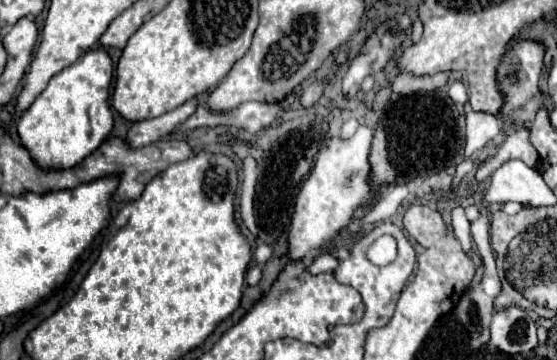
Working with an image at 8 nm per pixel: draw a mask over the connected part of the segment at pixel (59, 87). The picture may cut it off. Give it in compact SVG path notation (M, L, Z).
M103 47L83 53L73 65L51 77L45 91L37 95L17 125L21 143L39 167L73 167L107 139L113 129L113 111L109 105L111 81L113 61Z

